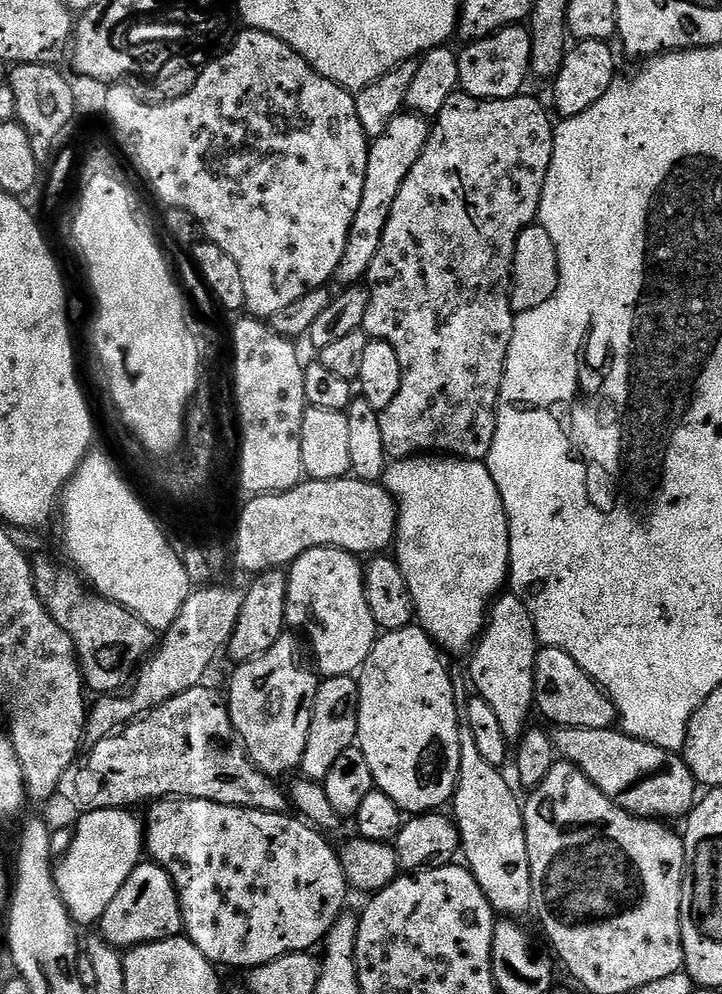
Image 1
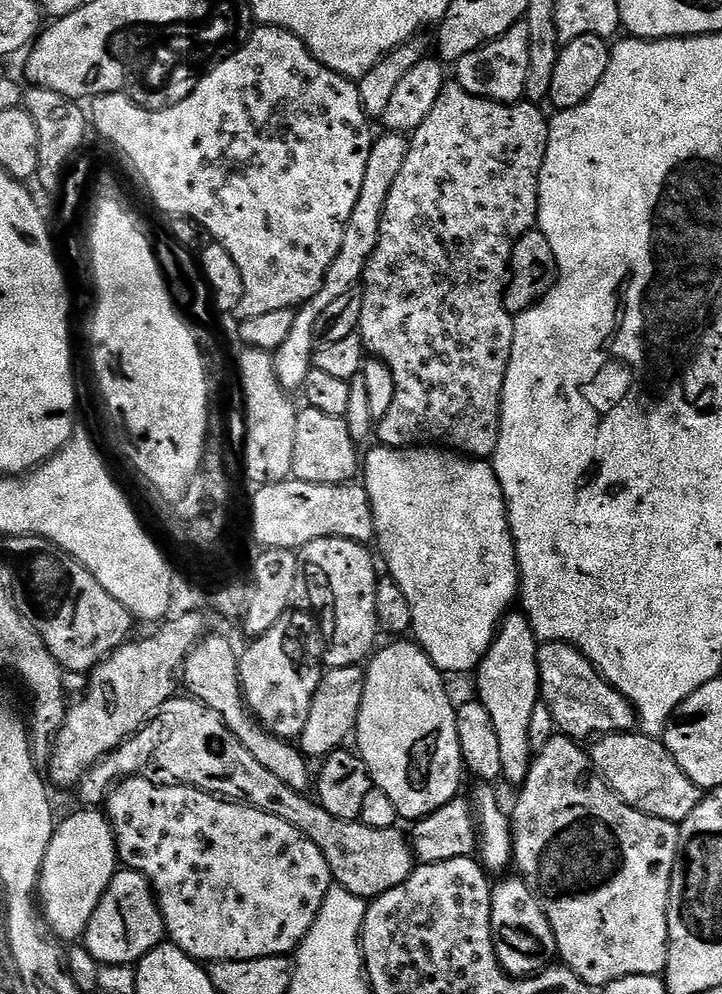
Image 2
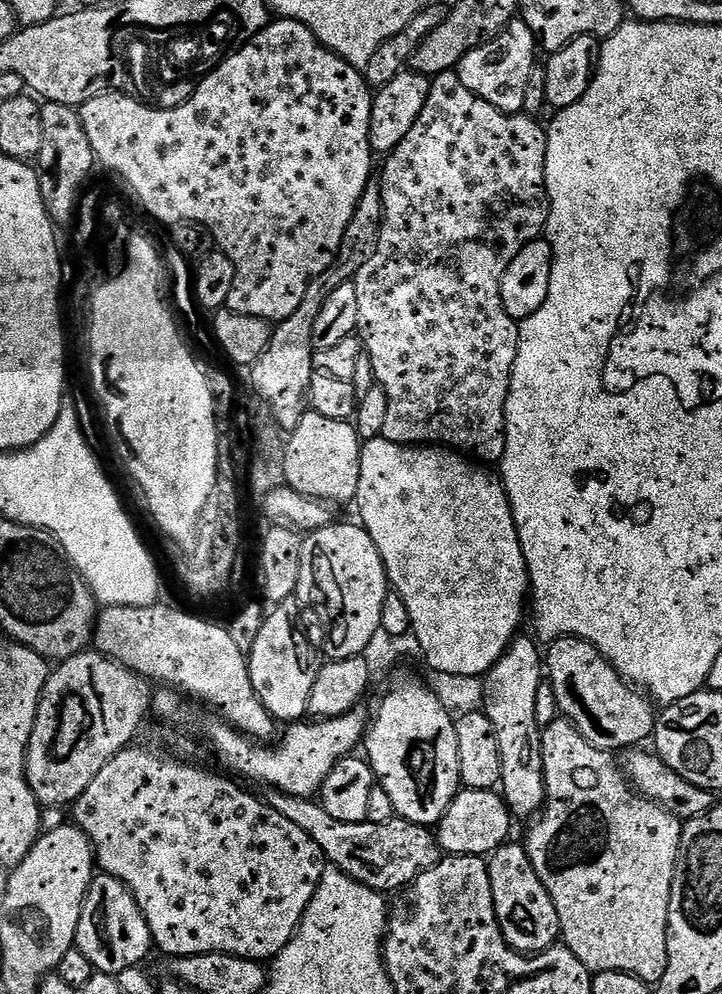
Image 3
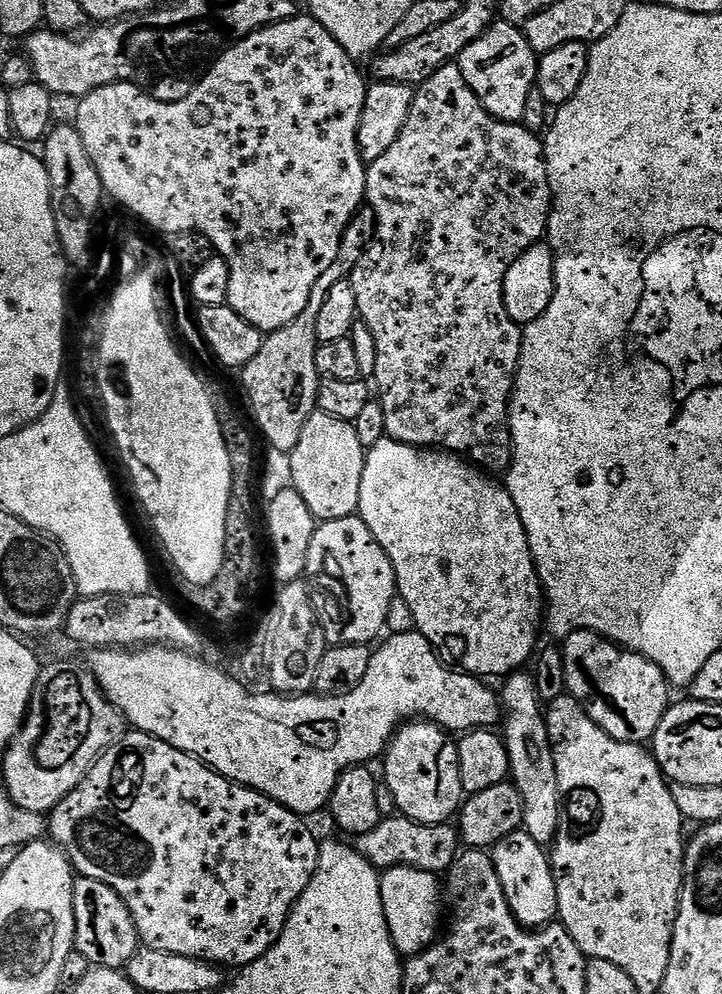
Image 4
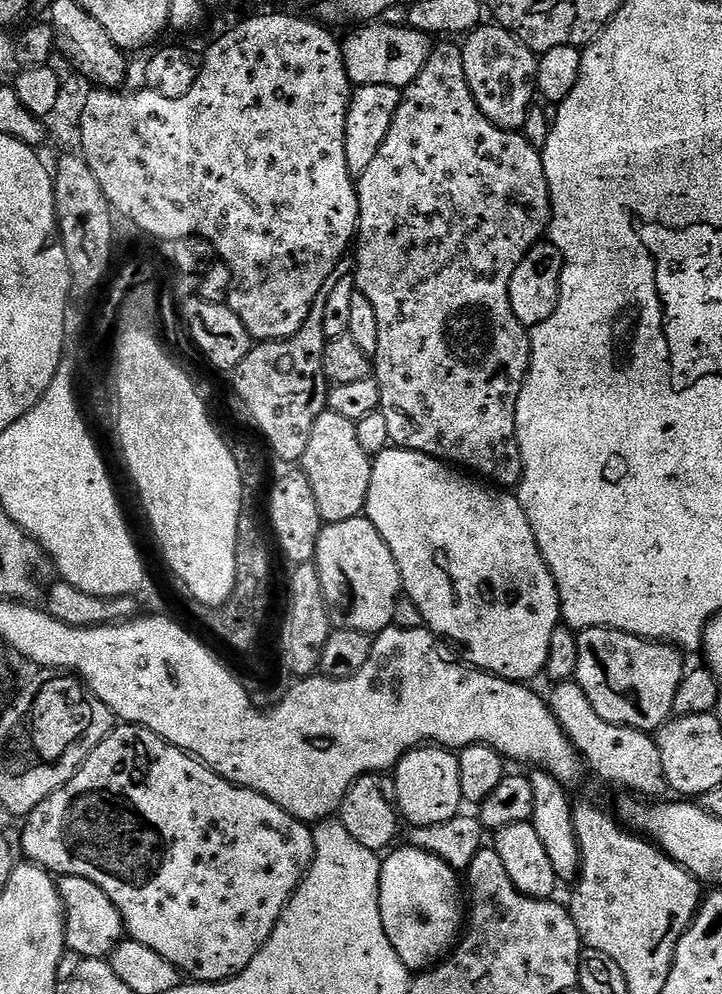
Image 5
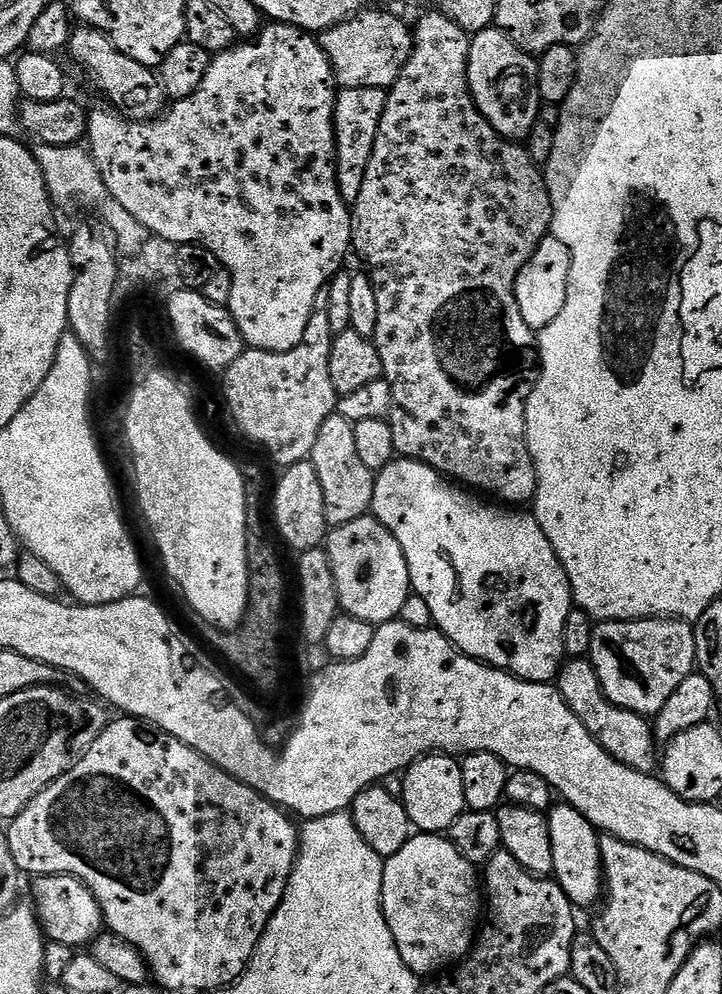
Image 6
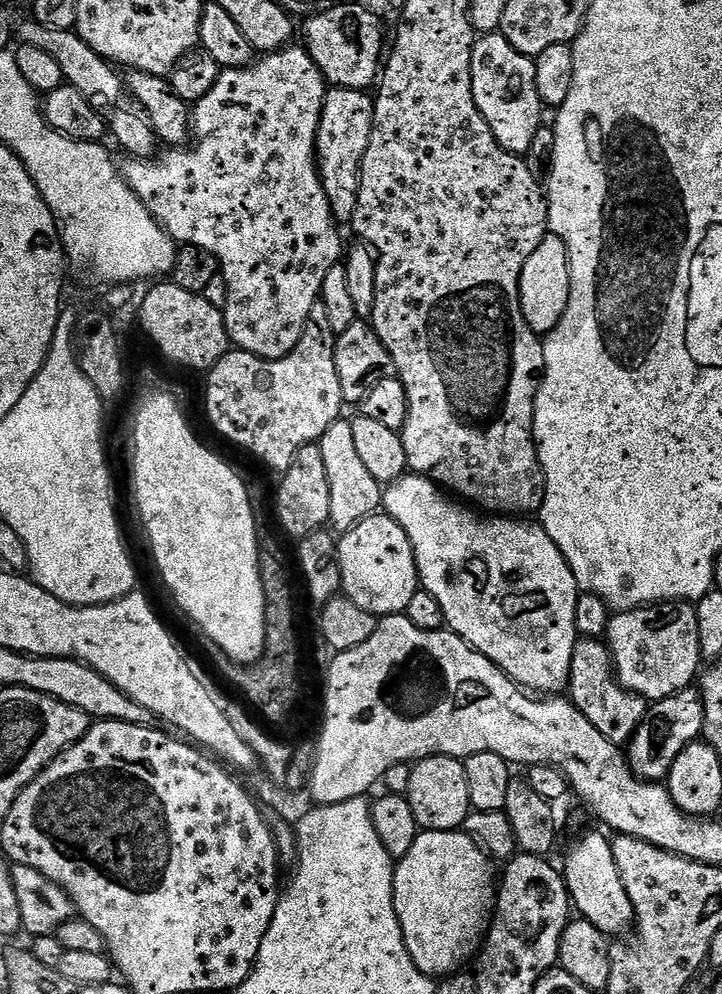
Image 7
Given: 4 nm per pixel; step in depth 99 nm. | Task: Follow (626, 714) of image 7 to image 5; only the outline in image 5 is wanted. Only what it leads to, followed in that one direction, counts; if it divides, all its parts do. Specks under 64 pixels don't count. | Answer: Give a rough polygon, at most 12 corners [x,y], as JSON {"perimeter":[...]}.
{"perimeter":[[564,680],[546,703],[589,773],[668,788],[649,733],[606,722]]}

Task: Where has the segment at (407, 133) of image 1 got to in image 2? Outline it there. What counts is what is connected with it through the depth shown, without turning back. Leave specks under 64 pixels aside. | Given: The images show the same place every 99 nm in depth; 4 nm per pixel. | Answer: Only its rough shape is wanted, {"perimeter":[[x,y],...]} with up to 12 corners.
{"perimeter":[[377,135],[320,291],[272,357],[289,394],[313,368],[314,322],[363,281],[409,137]]}

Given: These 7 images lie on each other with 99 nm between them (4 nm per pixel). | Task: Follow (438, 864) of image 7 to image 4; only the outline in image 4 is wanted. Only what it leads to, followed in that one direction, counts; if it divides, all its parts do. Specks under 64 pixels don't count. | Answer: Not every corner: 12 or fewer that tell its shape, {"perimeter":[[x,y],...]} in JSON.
{"perimeter":[[417,868],[381,875],[382,910],[401,957],[437,939],[442,884]]}

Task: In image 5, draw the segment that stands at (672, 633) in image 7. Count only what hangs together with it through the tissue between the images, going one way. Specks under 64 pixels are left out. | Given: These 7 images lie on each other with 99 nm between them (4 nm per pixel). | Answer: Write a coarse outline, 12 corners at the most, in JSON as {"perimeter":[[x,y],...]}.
{"perimeter":[[613,628],[577,635],[590,706],[649,734],[673,715],[681,649]]}

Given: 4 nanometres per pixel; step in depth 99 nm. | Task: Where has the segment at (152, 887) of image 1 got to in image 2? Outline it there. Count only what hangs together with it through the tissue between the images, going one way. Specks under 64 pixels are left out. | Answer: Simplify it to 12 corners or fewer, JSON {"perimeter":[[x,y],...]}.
{"perimeter":[[117,870],[82,937],[101,966],[165,943],[152,883]]}

